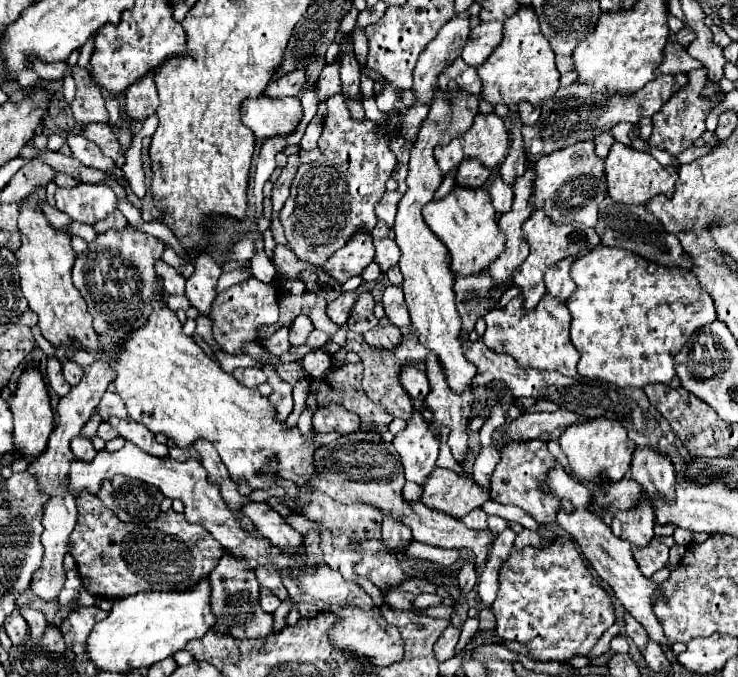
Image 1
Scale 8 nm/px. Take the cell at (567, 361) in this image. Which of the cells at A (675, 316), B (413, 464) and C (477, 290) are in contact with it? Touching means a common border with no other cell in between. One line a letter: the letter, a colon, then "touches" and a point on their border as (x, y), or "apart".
A: touches (571, 339)
B: apart
C: touches (488, 311)

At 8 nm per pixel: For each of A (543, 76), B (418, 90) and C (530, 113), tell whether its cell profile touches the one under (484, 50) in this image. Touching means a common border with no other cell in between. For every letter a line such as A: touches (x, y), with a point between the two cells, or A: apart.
A: touches (495, 47)
B: touches (465, 43)
C: apart

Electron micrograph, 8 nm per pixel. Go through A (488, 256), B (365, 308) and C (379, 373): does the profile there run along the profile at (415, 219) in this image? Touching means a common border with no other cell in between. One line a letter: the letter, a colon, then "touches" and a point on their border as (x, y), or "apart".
A: touches (437, 237)
B: apart
C: touches (418, 339)

